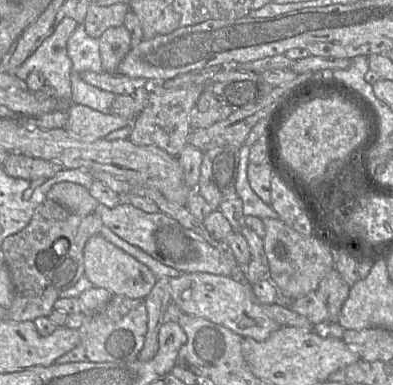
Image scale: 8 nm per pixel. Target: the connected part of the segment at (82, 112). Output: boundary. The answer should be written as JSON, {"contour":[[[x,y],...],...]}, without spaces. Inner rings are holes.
{"contour":[[[69,104],[65,129],[71,136],[87,142],[105,138],[110,132],[121,129],[132,123],[114,114],[105,114],[82,104]]]}

